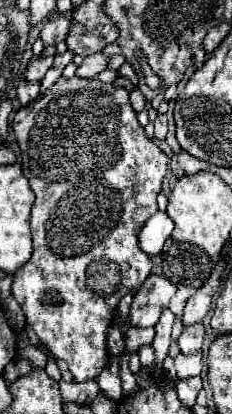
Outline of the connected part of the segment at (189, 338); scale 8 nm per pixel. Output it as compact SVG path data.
M202 322L184 328L182 336L178 338L178 346L182 354L194 354L202 350L202 338L204 338L204 326Z

